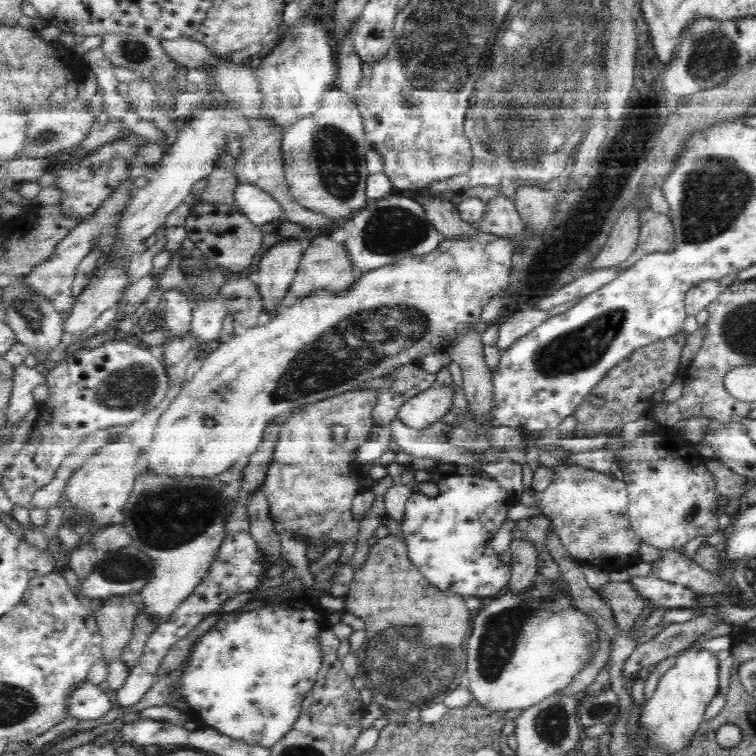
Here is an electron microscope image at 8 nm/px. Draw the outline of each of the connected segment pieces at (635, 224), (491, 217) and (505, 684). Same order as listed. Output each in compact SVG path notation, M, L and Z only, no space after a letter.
M623 208L602 250L595 257L588 258L589 272L619 266L636 250L641 225L638 217L637 210Z
M501 194L487 202L487 211L484 216L471 226L476 231L494 233L498 236L514 236L522 240L524 224L518 214L515 201Z
M538 578L530 588L522 592L504 591L500 596L493 597L490 604L481 606L472 615L474 632L466 641L467 668L464 683L479 705L491 712L500 710L522 710L538 704L570 682L571 676L587 659L588 644L583 634L593 631L595 624L579 609L570 603L567 585L560 582L547 582Z

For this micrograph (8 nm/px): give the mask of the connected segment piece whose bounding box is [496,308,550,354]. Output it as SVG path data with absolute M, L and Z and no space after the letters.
M523 309L503 316L496 345L502 354L516 339L532 332L536 326L546 322L550 313L540 309Z

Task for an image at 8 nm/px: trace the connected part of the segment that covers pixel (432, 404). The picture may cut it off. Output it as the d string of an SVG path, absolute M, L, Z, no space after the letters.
M440 386L440 388L428 388L420 394L416 394L414 398L410 398L397 413L397 418L413 430L428 430L433 422L440 421L445 414L449 412L453 406L453 399L455 398L455 388L447 388Z

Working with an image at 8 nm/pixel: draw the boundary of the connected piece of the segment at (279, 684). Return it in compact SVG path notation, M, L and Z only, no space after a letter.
M288 602L288 604L274 604L274 606L266 606L266 608L258 608L258 610L250 610L250 612L234 612L232 616L225 614L214 623L214 625L196 642L190 660L186 664L186 668L182 670L180 678L176 680L176 690L170 694L170 700L178 700L178 702L186 702L190 704L190 708L196 712L196 716L200 716L198 720L203 722L203 726L217 730L223 736L233 738L234 740L244 741L246 744L271 747L276 742L284 738L286 734L293 728L293 724L298 720L302 710L302 702L305 695L316 685L318 670L322 668L323 650L322 644L318 642L321 637L322 630L328 626L328 611L324 608L316 608L312 604L298 604L298 602Z

